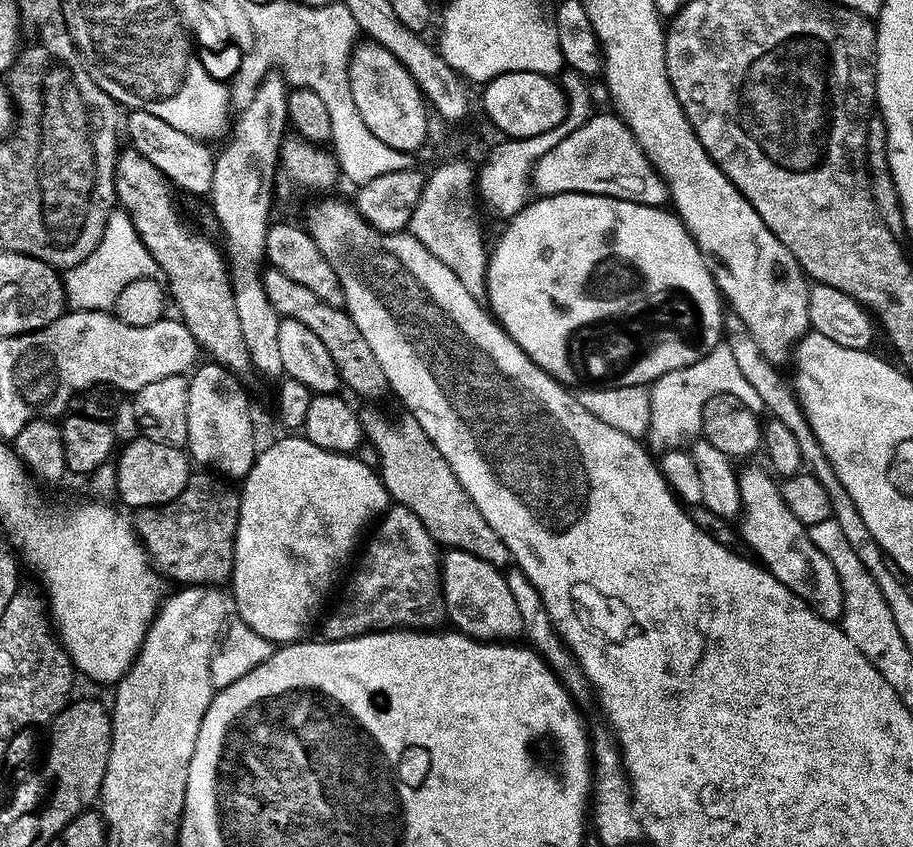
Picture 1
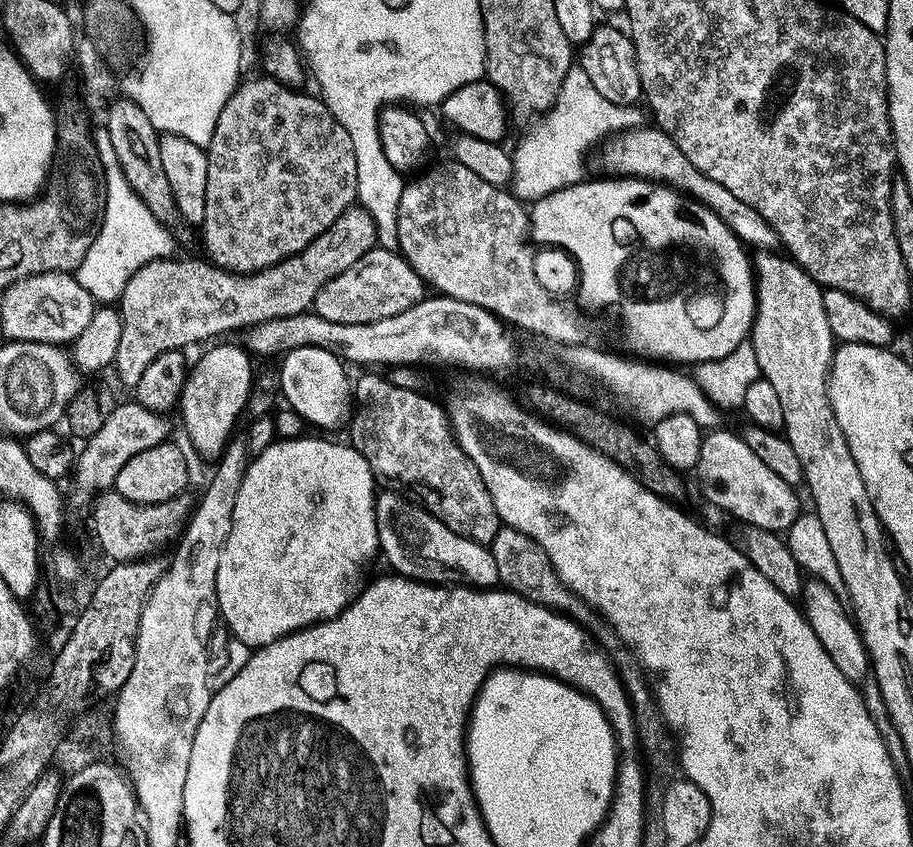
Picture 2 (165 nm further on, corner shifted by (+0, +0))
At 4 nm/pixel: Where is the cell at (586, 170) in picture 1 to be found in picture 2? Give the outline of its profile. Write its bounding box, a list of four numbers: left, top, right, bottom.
[599,126,781,250]

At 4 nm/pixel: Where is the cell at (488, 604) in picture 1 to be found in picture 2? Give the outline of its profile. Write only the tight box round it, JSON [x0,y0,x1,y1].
[376,490,500,589]

